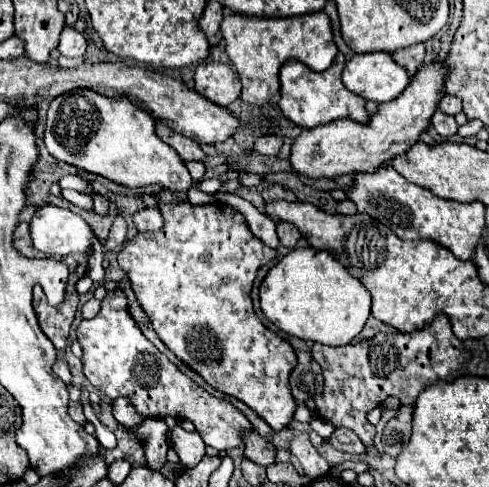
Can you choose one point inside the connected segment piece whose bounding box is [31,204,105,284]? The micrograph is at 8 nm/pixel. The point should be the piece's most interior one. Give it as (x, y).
(56, 231)

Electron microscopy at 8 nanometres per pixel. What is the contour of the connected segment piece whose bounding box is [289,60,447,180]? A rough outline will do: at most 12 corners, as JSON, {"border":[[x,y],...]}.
{"border":[[445,62],[421,68],[367,124],[303,130],[307,178],[373,172],[405,154],[437,110]]}

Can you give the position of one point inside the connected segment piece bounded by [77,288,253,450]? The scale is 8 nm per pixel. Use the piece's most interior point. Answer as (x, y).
(117, 358)

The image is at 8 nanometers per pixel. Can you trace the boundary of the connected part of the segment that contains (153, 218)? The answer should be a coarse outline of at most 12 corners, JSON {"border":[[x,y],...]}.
{"border":[[145,208],[135,214],[139,232],[163,228],[159,208]]}

